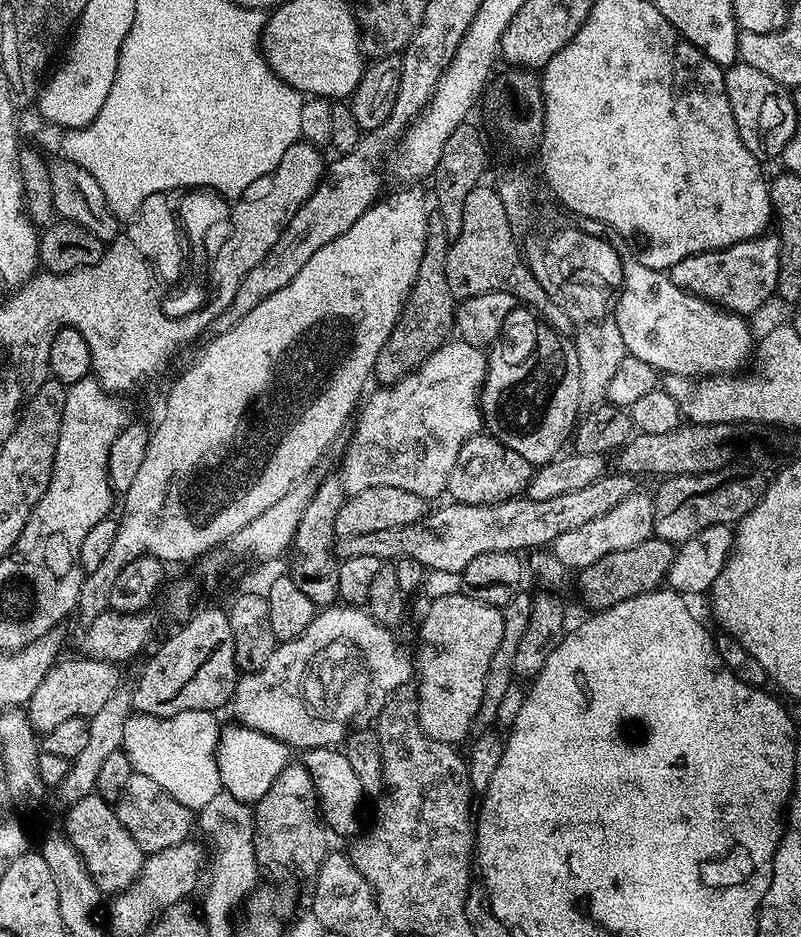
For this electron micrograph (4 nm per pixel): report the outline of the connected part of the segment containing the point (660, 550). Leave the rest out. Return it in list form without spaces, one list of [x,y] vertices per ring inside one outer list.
[[[655,538],[638,546],[630,546],[630,550],[614,550],[614,554],[606,554],[604,558],[598,558],[598,562],[579,569],[580,596],[588,610],[601,612],[602,609],[614,606],[626,598],[655,592],[665,583],[670,562],[675,556],[674,545]]]

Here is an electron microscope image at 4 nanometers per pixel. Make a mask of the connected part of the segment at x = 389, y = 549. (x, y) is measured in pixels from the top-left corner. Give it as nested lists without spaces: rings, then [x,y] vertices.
[[[605,474],[580,490],[570,490],[568,493],[560,494],[558,497],[550,498],[548,501],[513,498],[504,500],[501,504],[457,504],[448,502],[445,508],[440,508],[437,512],[429,511],[418,524],[407,524],[404,527],[394,527],[390,530],[374,530],[374,534],[341,536],[335,541],[334,552],[340,560],[369,556],[370,558],[378,558],[381,562],[395,562],[406,558],[413,559],[424,570],[433,568],[436,572],[456,572],[456,574],[460,574],[463,573],[466,566],[470,566],[470,562],[478,554],[486,552],[519,553],[520,548],[540,550],[551,545],[552,541],[558,538],[558,534],[566,534],[566,530],[577,528],[609,512],[618,502],[622,502],[622,498],[633,495],[634,492],[634,488],[632,488],[634,480],[631,475],[615,475]]]

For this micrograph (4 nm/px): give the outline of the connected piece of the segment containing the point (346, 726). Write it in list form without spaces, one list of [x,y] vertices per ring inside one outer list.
[[[328,606],[323,610],[317,611],[316,617],[310,622],[310,626],[306,626],[306,630],[298,638],[293,640],[285,640],[275,650],[272,657],[266,662],[266,666],[262,666],[262,670],[257,672],[243,673],[237,679],[236,691],[232,693],[230,708],[236,711],[235,719],[243,724],[245,728],[253,728],[262,734],[266,734],[270,738],[280,740],[288,745],[289,749],[311,750],[313,748],[330,748],[339,745],[349,733],[350,729],[365,716],[365,721],[375,721],[380,715],[380,711],[387,706],[393,699],[392,692],[396,692],[408,679],[413,679],[414,664],[411,659],[408,660],[402,653],[396,649],[396,640],[391,636],[389,629],[385,625],[379,624],[368,611],[360,606]]]

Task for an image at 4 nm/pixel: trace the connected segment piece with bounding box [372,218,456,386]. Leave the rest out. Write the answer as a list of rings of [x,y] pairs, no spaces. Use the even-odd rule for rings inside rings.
[[[438,218],[429,219],[428,237],[422,262],[418,266],[418,278],[414,278],[414,286],[410,290],[402,314],[390,338],[386,338],[386,346],[382,346],[376,365],[372,367],[372,376],[377,380],[377,385],[394,384],[403,376],[415,371],[431,352],[437,352],[453,335],[456,304],[450,294],[450,285],[446,283],[446,254],[449,243],[442,222]]]

